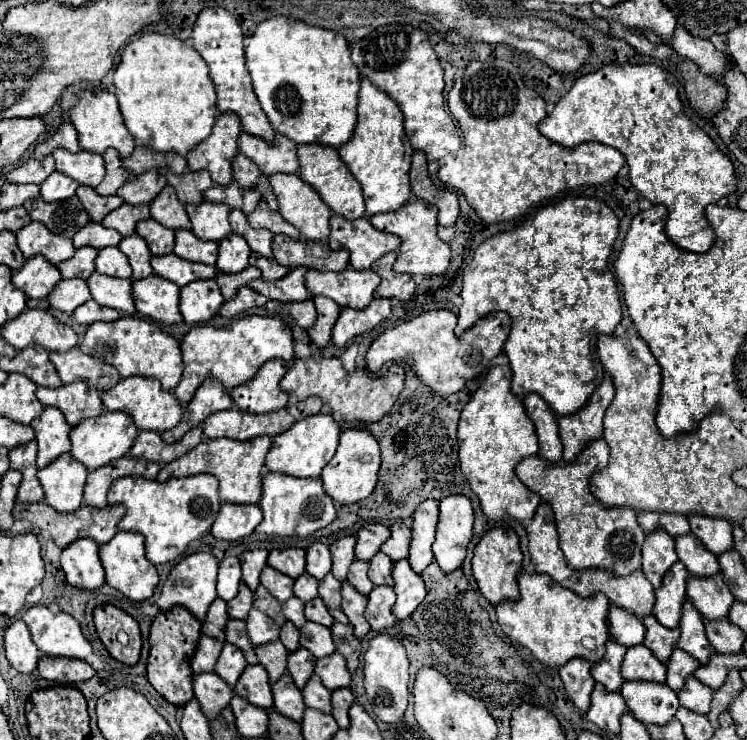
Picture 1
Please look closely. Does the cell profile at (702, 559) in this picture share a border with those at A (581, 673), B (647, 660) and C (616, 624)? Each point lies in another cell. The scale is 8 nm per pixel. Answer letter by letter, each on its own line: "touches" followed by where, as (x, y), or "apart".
A: apart
B: apart
C: apart

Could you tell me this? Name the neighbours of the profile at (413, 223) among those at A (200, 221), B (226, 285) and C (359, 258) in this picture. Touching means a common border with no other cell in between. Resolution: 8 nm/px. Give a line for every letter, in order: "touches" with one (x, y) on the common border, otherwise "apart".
A: apart
B: apart
C: touches (387, 233)

